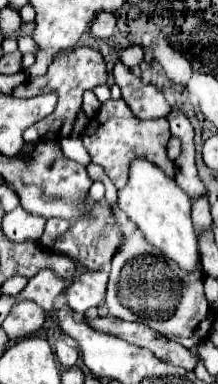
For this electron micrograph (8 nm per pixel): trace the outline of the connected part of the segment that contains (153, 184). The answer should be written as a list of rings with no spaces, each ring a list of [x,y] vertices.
[[[142,158],[132,162],[130,180],[122,190],[118,190],[118,208],[142,230],[148,244],[162,250],[164,256],[174,260],[182,270],[202,270],[198,242],[190,218],[190,196],[152,162]]]

